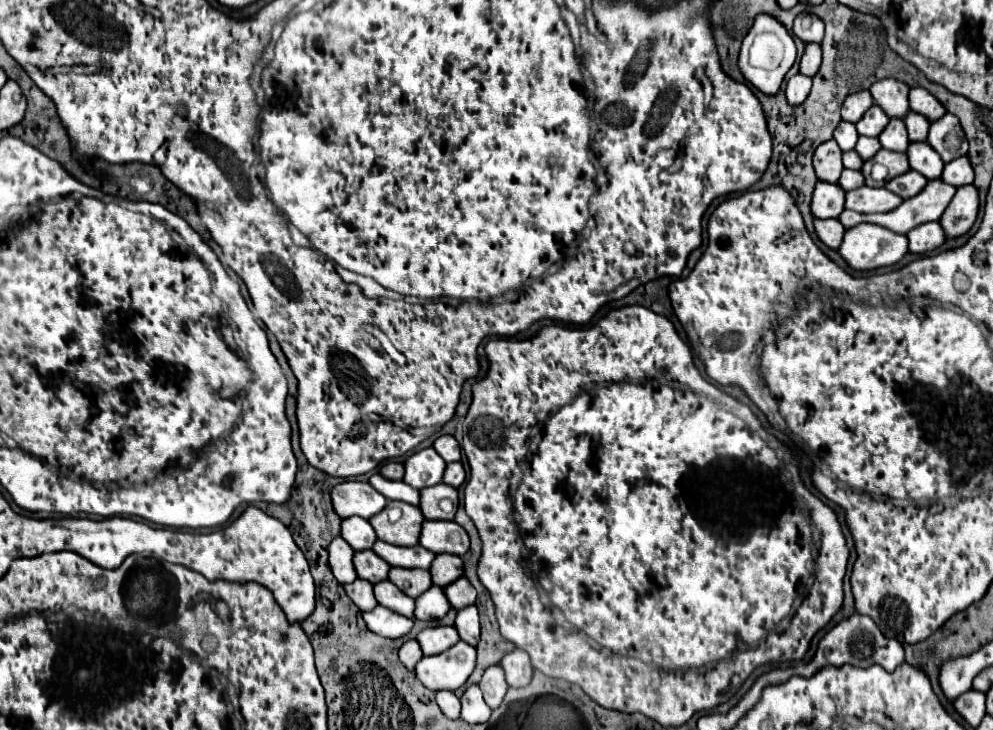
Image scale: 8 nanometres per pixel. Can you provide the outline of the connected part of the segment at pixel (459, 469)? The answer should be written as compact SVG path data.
M460 461L458 463L450 463L446 467L442 483L450 485L450 487L460 487L460 485L464 485L464 481L466 481L466 469L464 469L464 465Z

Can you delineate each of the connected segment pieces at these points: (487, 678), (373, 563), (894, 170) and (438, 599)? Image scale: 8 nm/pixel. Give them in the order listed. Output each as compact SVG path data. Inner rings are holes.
M492 665L484 671L482 675L482 681L478 683L482 693L484 693L484 701L496 709L502 701L502 697L506 695L508 691L508 683L506 683L506 677L504 677L504 669L500 665Z
M356 551L354 567L358 577L370 583L380 583L388 579L388 571L390 571L390 565L382 557L378 557L374 551Z
M880 149L872 159L864 161L864 167L862 167L862 173L866 177L866 185L872 185L872 187L882 187L886 181L874 181L870 171L872 171L872 165L874 163L882 163L888 167L888 179L896 177L896 175L902 175L904 171L910 169L910 163L908 163L908 155L906 153L896 153L896 151L888 151L888 149Z
M432 585L420 599L416 599L416 619L424 619L424 621L442 619L450 609L452 607L446 599L444 589L438 585Z

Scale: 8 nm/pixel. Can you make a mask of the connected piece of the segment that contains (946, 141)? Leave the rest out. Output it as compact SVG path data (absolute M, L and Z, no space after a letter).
M946 113L942 119L932 123L928 143L940 153L944 163L968 153L968 139L958 117L952 113Z

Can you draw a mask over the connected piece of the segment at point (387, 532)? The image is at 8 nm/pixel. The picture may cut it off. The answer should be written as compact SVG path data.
M389 501L387 509L390 509L389 521L386 509L370 519L378 539L402 547L418 545L424 523L422 511L410 503L400 503L400 501Z

